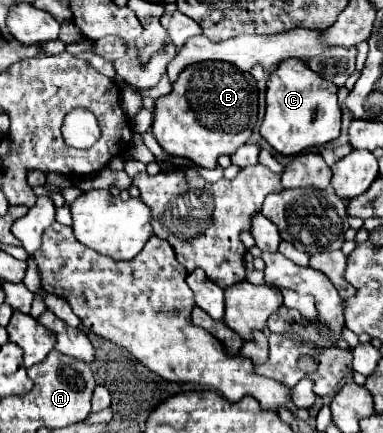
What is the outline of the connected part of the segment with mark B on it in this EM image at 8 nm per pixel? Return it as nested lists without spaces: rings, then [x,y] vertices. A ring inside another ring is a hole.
[[[206,61],[184,69],[172,93],[156,99],[152,131],[160,147],[174,157],[184,157],[200,167],[214,169],[220,155],[232,155],[244,145],[258,119],[258,87],[250,73],[240,73],[234,65]]]

